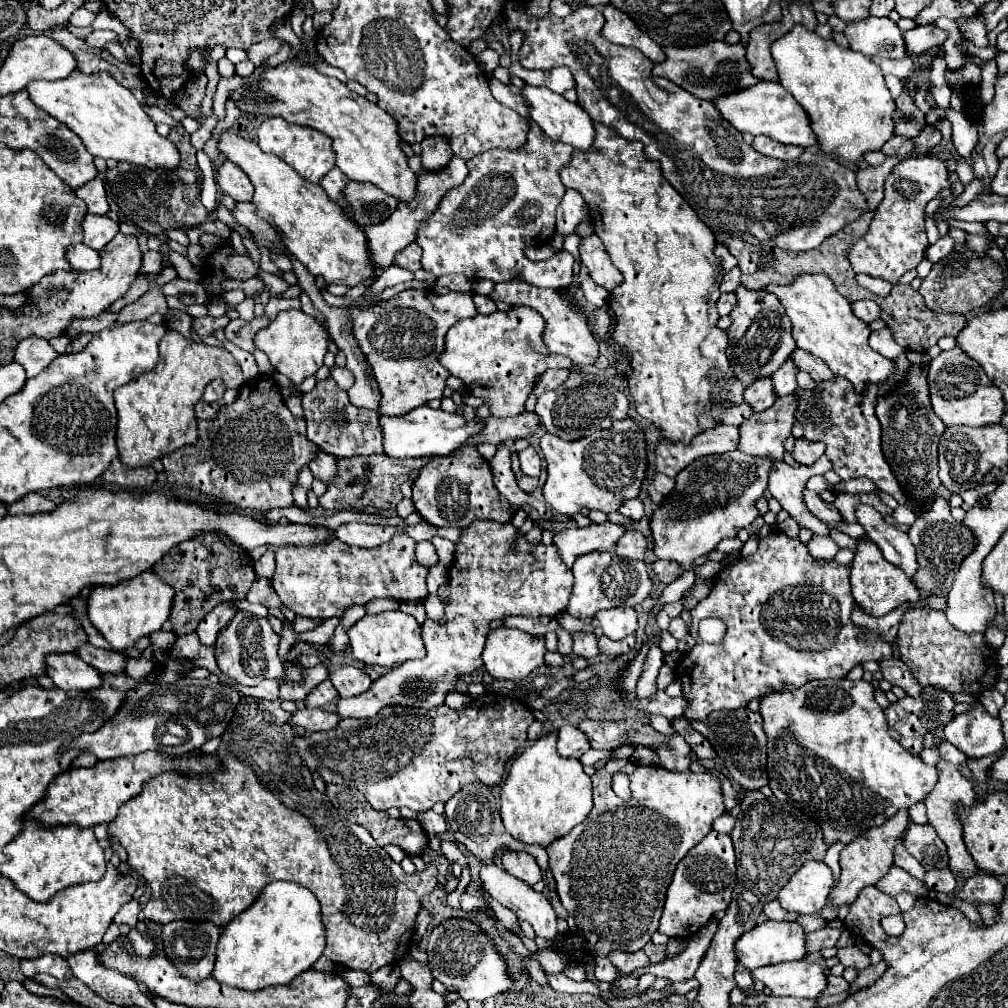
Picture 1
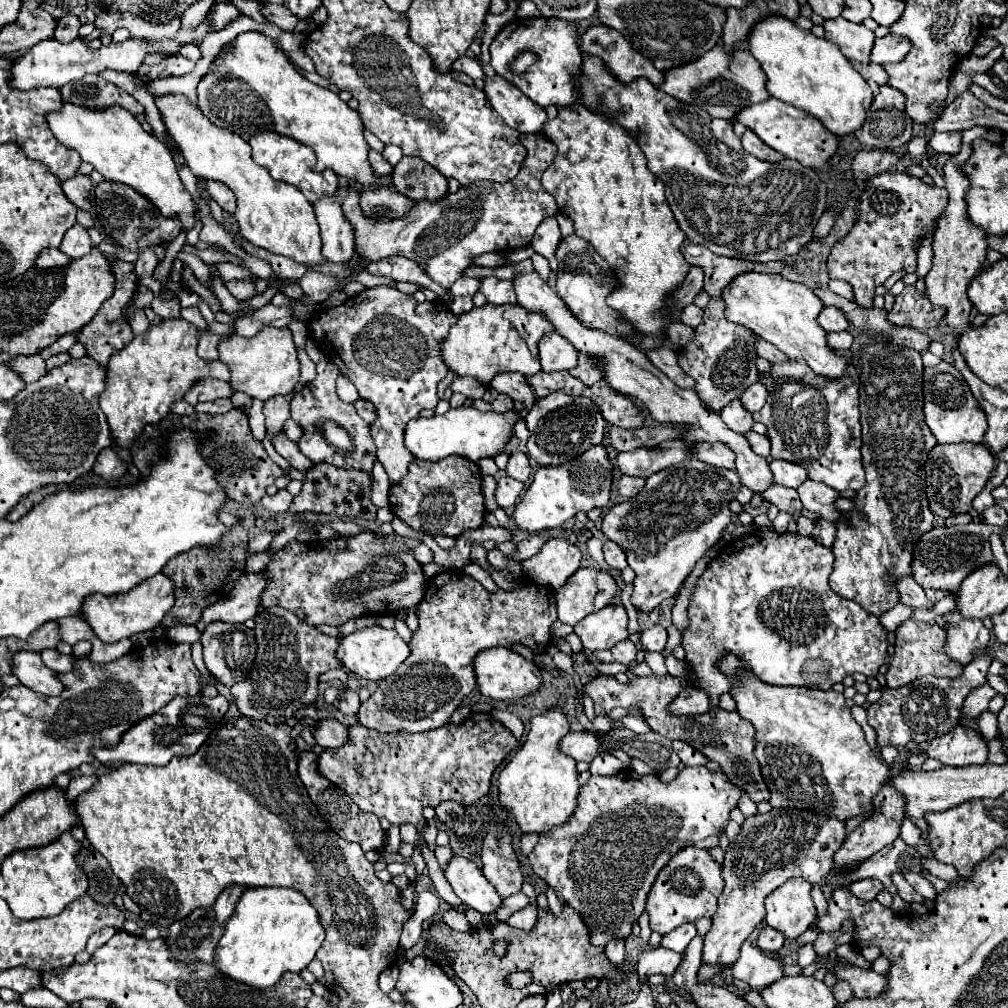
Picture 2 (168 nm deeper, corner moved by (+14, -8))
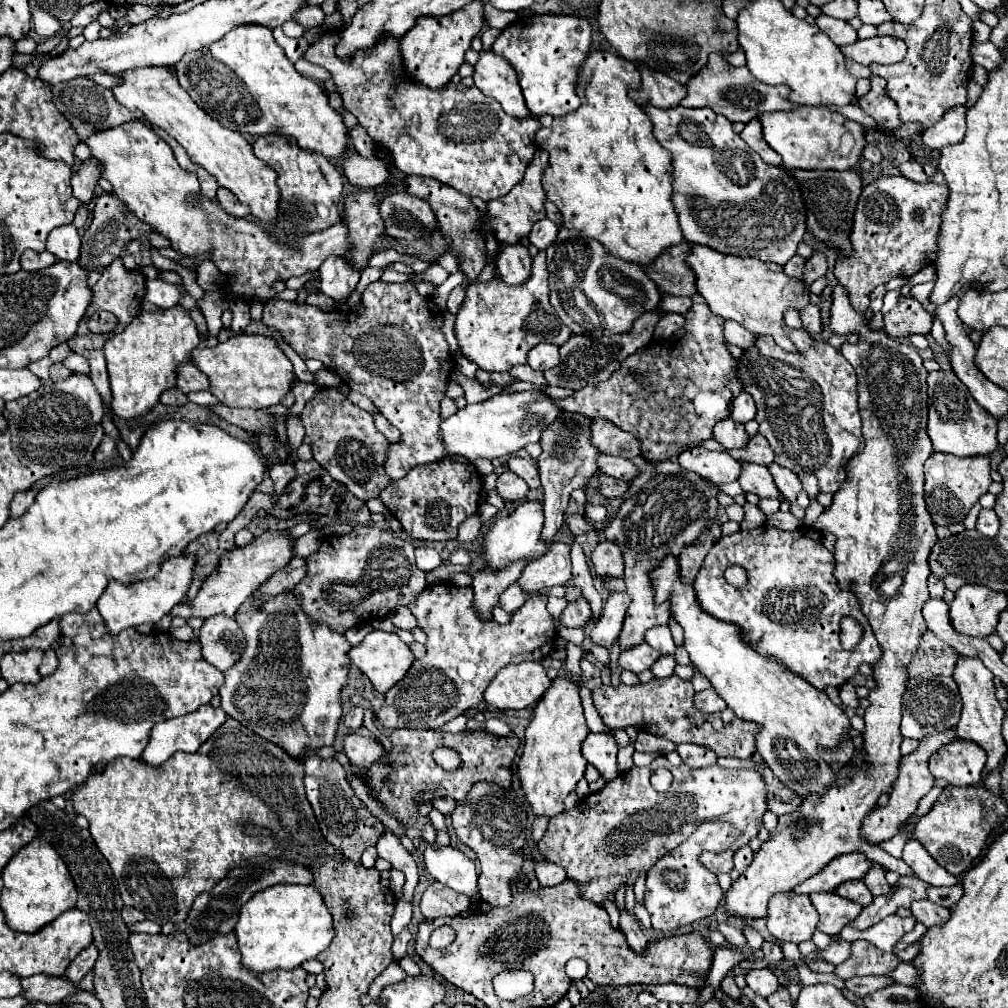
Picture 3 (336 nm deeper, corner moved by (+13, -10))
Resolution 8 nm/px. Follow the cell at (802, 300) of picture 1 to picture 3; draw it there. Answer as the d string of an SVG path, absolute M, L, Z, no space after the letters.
M690 245L692 257L688 265L696 273L696 285L710 309L722 319L732 319L752 331L754 335L770 335L782 349L794 351L794 343L784 333L784 313L790 309L802 311L810 303L808 287L794 277L788 277L782 267L774 263L762 263L750 257L724 255L704 245Z

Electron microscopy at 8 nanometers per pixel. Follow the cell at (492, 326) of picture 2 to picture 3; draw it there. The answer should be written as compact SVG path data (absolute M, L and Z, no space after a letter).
M540 251L532 259L532 277L518 287L506 285L504 281L486 281L486 283L470 283L466 287L466 299L456 315L456 339L462 355L476 363L482 371L508 371L514 365L526 365L528 351L540 343L556 343L564 345L570 339L572 331L558 319L554 307L548 301L548 269L546 269L546 253Z

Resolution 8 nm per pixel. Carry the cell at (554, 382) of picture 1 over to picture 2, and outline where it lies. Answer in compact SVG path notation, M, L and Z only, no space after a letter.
M499 373L491 379L489 385L493 389L497 389L499 393L505 393L505 395L513 397L513 401L523 401L527 405L527 409L531 409L533 389L529 389L529 385L525 385L523 375L519 375L519 373Z

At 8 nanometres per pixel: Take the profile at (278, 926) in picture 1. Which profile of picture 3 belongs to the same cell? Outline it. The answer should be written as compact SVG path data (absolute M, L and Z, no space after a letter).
M274 885L258 891L240 911L234 927L242 953L242 967L260 975L274 969L294 969L322 953L332 937L332 915L322 895L310 885Z

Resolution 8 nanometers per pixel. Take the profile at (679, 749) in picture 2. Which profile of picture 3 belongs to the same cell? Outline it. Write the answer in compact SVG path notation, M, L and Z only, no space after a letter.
M678 745L676 751L688 767L708 767L716 763L716 753L700 745Z

